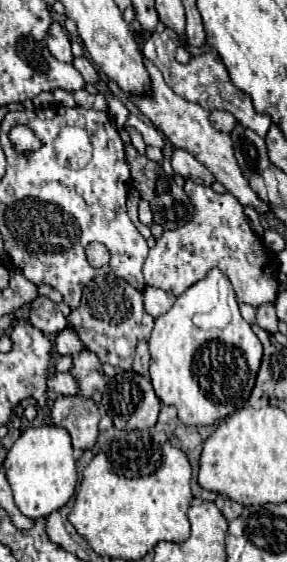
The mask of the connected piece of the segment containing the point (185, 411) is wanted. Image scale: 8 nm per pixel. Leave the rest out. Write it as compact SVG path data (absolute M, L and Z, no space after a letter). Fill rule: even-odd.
M213 268L203 280L189 286L173 308L155 320L149 338L149 374L163 404L175 406L187 426L207 426L223 420L245 402L255 386L263 346L241 318L235 292L227 276Z

